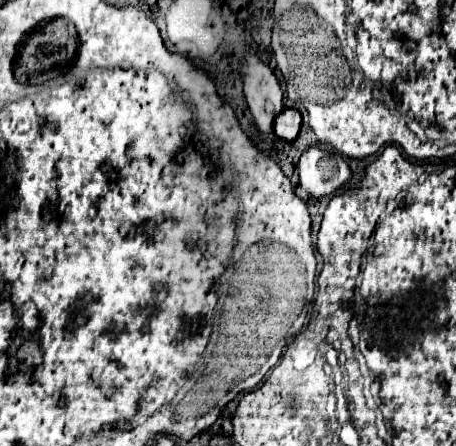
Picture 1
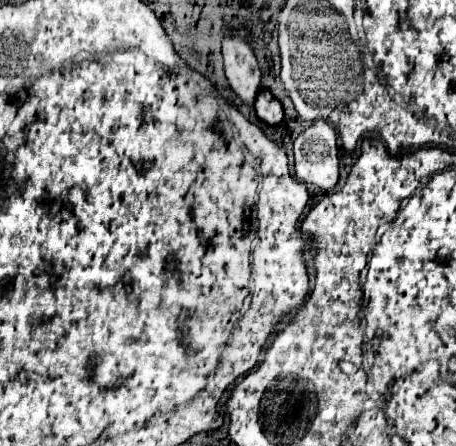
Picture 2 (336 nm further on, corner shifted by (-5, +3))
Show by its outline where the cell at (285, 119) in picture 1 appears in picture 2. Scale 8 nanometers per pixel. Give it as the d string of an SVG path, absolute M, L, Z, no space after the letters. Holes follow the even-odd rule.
M262 90L256 96L254 108L256 108L258 118L264 120L270 126L278 126L278 124L284 122L284 108L282 108L282 104L268 90Z

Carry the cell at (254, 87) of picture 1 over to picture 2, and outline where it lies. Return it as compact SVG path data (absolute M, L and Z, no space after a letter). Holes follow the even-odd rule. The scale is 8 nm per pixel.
M236 36L224 38L222 58L224 58L224 72L226 72L230 88L240 96L244 104L254 106L256 94L262 88L260 86L262 70L258 66L258 60L252 48Z

